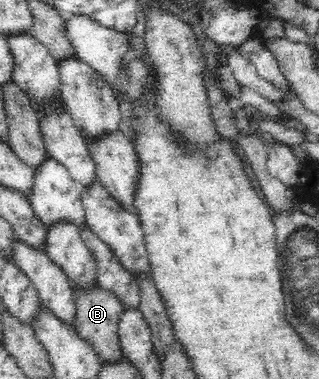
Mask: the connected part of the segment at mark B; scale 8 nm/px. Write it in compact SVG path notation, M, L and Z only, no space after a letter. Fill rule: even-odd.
M98 282L90 289L75 289L73 300L76 304L73 324L75 330L79 336L83 337L83 340L95 349L95 353L99 355L99 360L112 363L125 359L118 335L119 319L124 309L123 303L113 293L99 287Z

